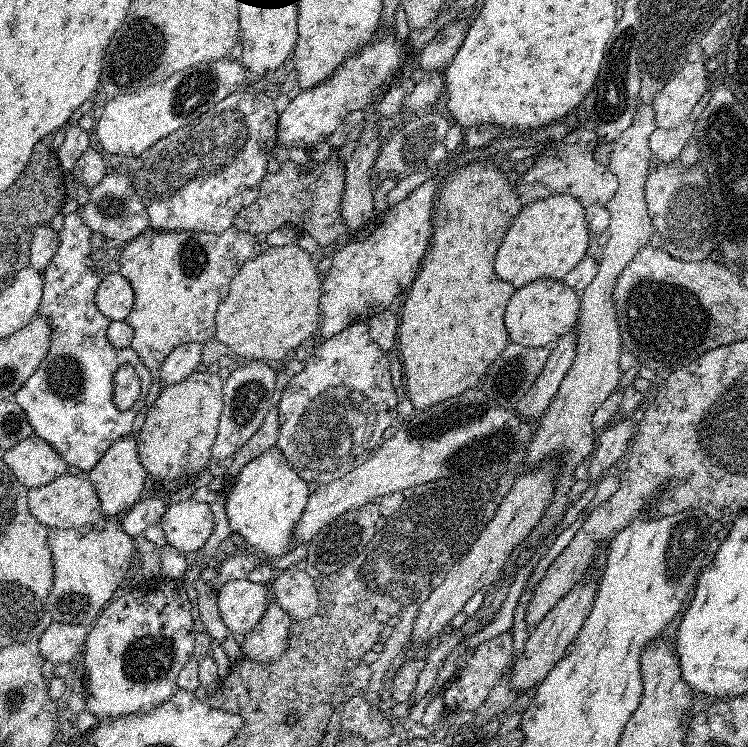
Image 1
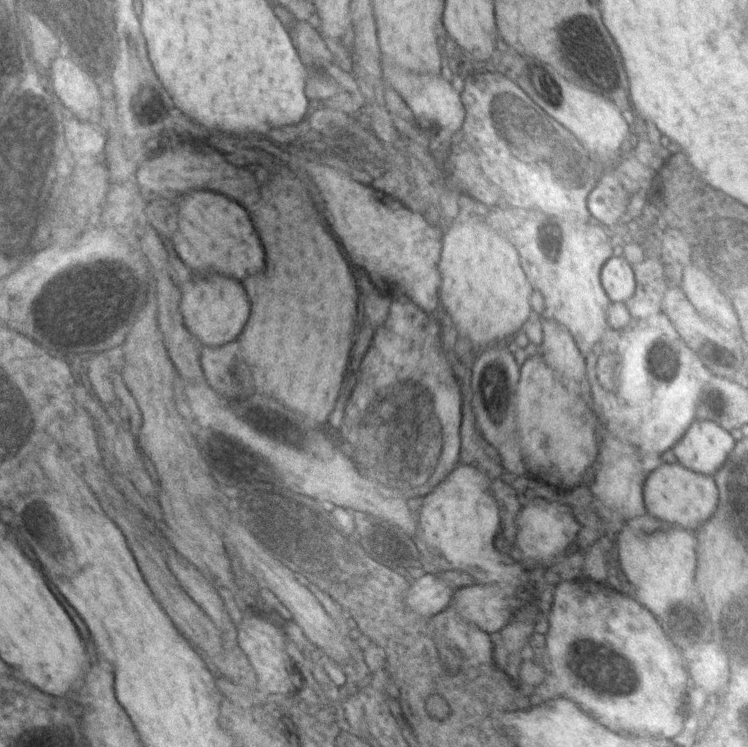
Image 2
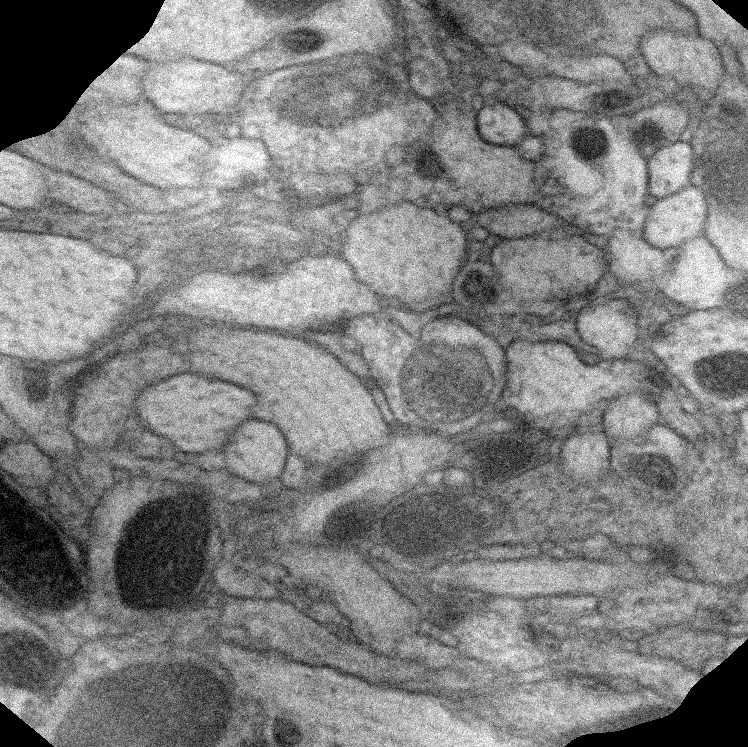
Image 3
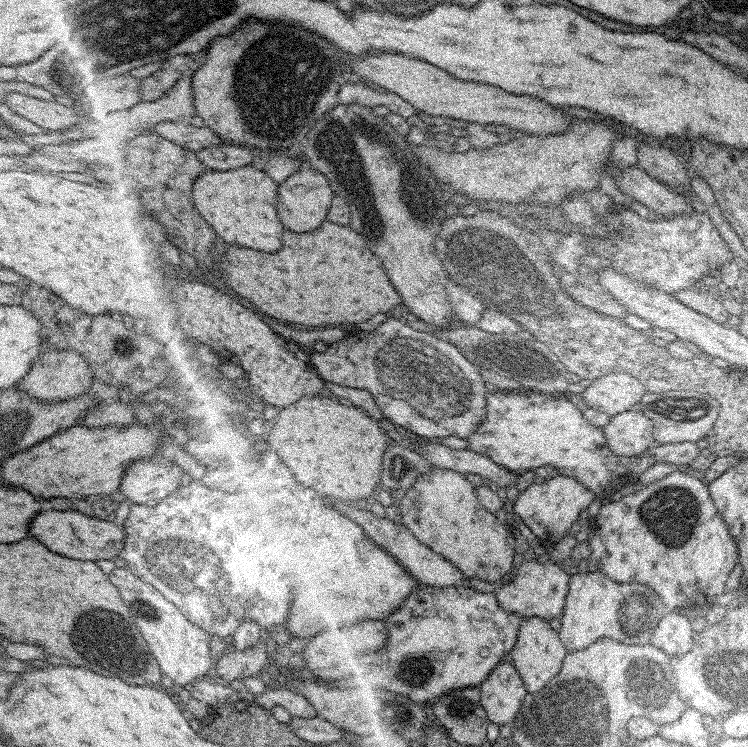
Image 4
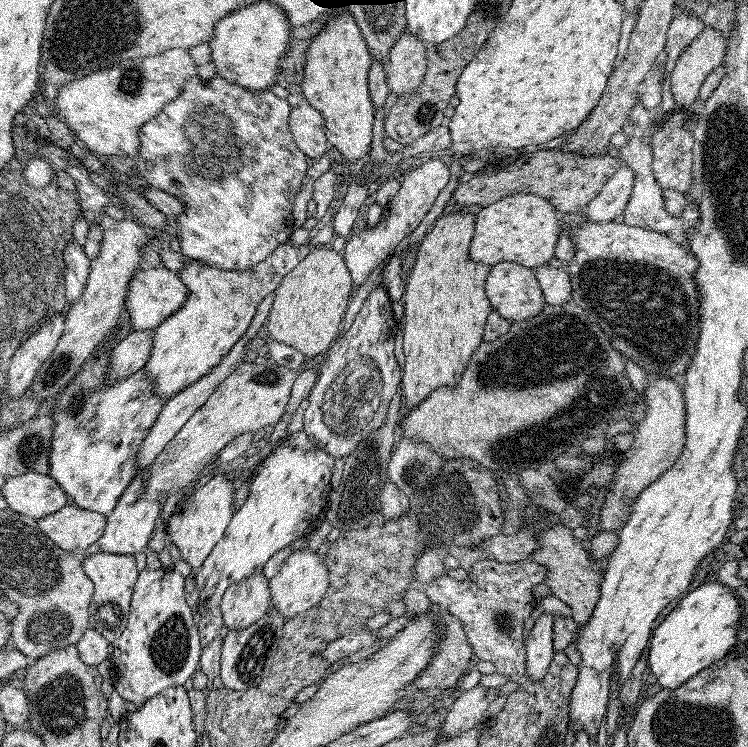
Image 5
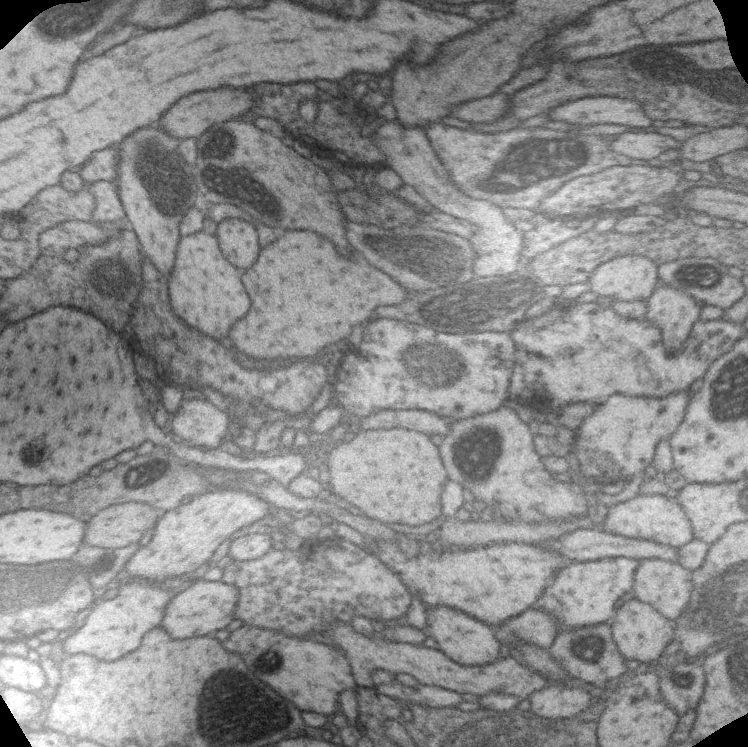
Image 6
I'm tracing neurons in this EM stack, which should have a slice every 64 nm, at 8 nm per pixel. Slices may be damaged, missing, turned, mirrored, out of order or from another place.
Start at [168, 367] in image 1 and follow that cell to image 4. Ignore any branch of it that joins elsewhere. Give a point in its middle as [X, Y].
[430, 569]

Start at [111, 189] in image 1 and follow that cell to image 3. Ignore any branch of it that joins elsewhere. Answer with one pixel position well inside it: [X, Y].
[425, 82]

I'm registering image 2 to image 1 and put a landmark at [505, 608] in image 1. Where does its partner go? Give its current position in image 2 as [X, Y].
[241, 603]

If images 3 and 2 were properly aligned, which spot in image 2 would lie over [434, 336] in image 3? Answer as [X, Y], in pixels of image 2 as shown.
[432, 385]

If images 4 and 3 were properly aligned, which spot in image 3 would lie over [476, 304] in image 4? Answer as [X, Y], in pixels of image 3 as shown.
[437, 487]

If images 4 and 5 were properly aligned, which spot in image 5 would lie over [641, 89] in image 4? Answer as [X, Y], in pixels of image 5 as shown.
[605, 632]

